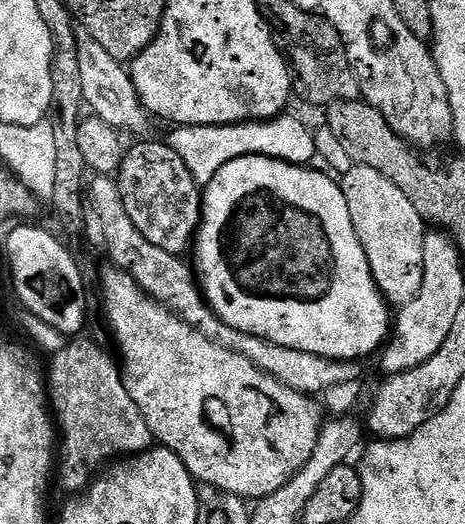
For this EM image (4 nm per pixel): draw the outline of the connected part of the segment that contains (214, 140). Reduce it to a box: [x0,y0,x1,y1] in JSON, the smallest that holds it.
[168,116,314,187]

